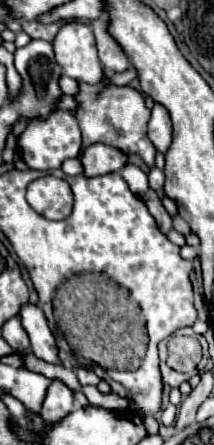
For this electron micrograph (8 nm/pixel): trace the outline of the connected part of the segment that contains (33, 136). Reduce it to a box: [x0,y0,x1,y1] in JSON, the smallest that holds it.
[18,110,82,170]

